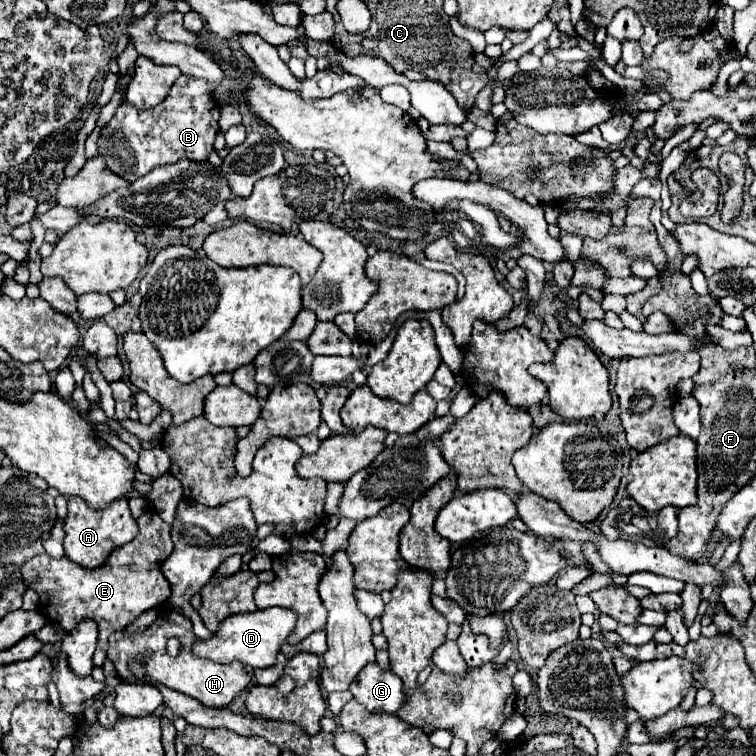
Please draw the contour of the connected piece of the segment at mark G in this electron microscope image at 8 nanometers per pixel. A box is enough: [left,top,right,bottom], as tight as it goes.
[350,662,404,714]

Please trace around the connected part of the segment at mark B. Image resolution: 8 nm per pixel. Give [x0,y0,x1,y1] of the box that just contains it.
[98,76,220,182]

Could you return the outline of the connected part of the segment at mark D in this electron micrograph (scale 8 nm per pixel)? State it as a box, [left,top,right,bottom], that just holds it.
[194,608,296,668]

